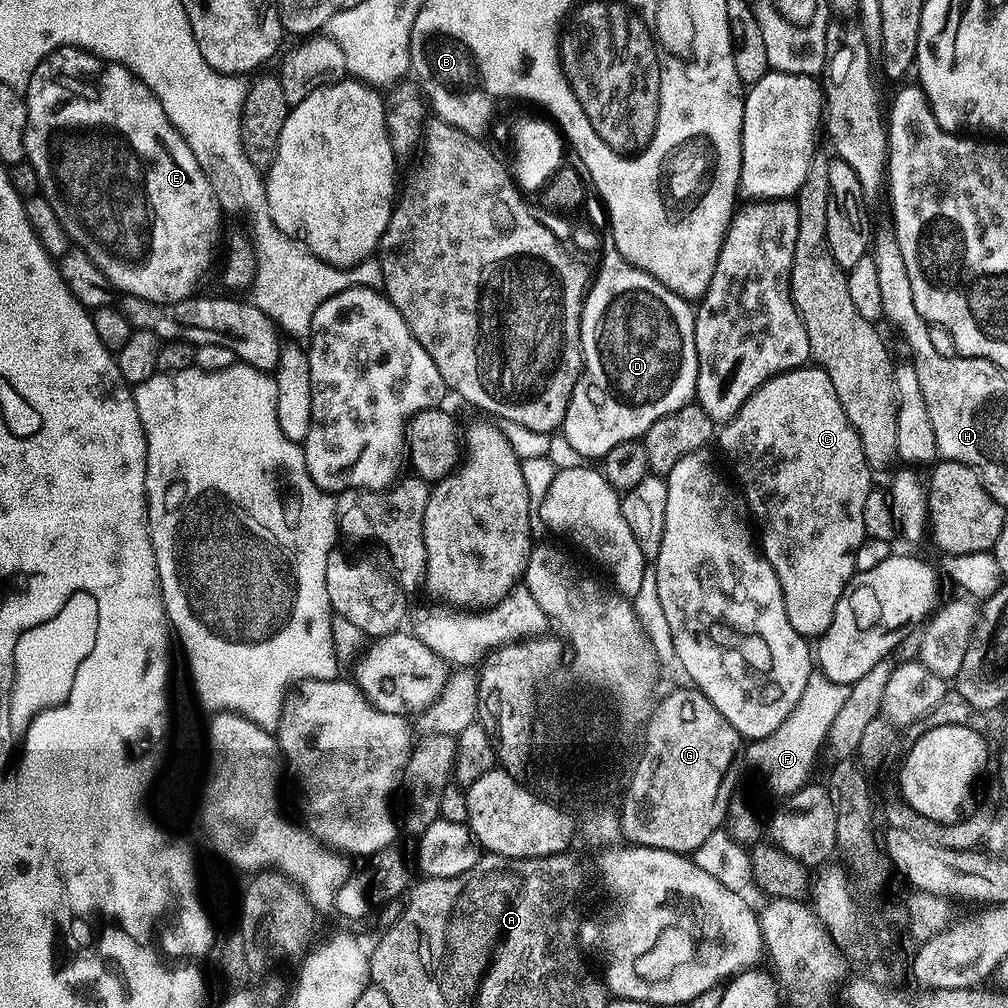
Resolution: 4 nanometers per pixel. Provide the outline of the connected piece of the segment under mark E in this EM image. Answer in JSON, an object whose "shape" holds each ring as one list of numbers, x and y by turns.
{"shape":[[59,48,54,50,34,70,30,78,30,86,26,93,28,102,28,117,26,118,26,138,24,139,24,155,27,163,34,166,38,173,40,190,44,197,54,206,54,214,58,214,58,222,66,226,69,241,75,247,81,248,110,278,110,282,121,293,138,298,146,298,150,302,159,304,173,304,179,300,186,300,197,291,196,282,200,272,204,271,212,262,212,251,220,240,220,216,222,209,202,166,198,166,198,158,186,146,182,134,166,118,166,110,162,110,162,102,123,64,116,64,113,60,102,60,92,52,82,48]]}

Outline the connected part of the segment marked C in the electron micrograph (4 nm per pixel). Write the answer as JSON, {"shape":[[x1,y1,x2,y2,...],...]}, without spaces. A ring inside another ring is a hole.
{"shape":[[805,366,803,368,792,368,789,372,780,372,774,378,770,378,738,410,738,414,733,420,727,421,719,429,720,448,724,451,724,456,728,459,728,464,732,467,732,472,736,475,735,483,744,487,743,499,746,501,746,508,760,519,760,532,758,528,758,544,762,549,765,560,770,562,774,574,778,574,778,582,782,586,782,598,786,602,786,618,790,618,790,626,798,630,798,634,805,638,818,638,834,622,834,610,846,590,846,586,856,575,856,551,858,546,866,538,864,523,862,522,862,510,866,510,866,498,868,493,873,491,872,476,873,469,869,468,866,462,866,454,862,454,862,442,850,422,846,418,846,410,842,410,842,402,838,402,838,394,834,394,834,382,821,370,819,366]]}

